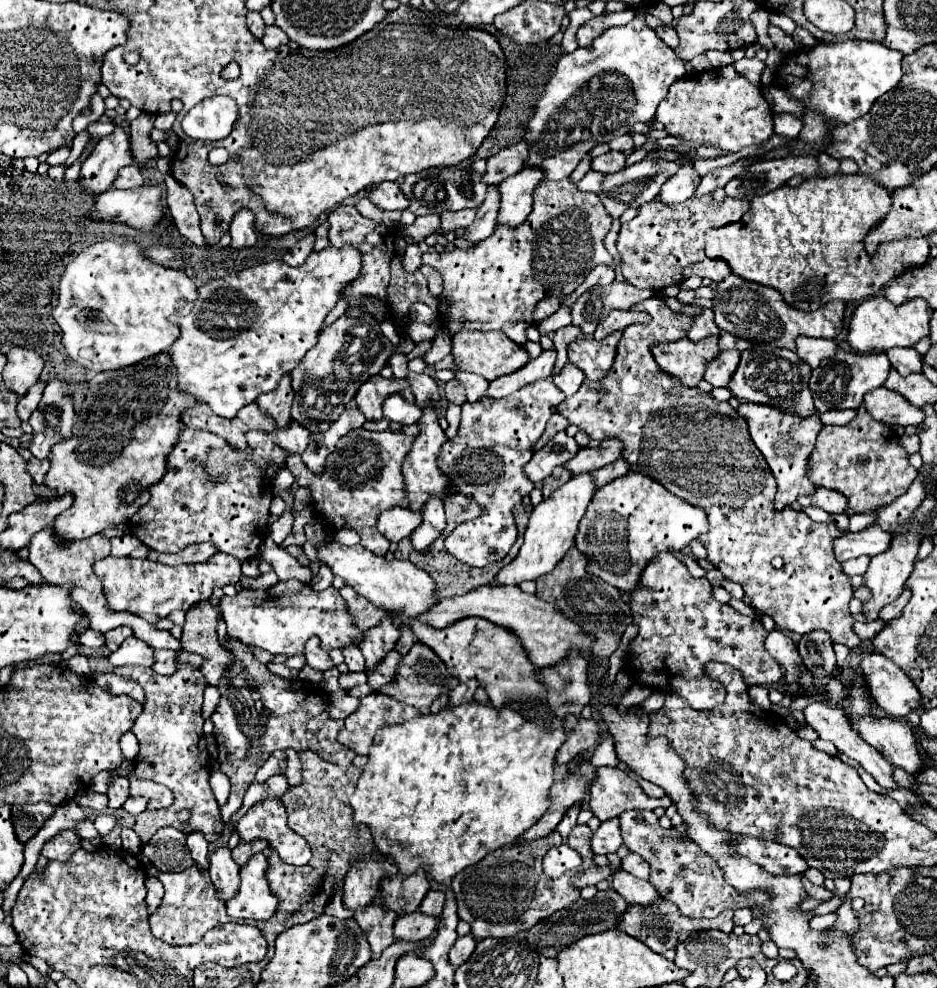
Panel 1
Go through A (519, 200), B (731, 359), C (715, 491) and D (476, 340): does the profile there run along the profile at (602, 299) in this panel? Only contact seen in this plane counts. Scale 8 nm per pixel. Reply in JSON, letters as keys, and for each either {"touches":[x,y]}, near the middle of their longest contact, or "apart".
{"A":"apart","B":"apart","C":{"touches":[642,300]},"D":"apart"}

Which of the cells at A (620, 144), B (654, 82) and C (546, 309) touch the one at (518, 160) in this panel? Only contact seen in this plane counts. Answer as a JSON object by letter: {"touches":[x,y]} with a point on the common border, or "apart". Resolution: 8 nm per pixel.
{"A":"apart","B":{"touches":[528,150]},"C":"apart"}

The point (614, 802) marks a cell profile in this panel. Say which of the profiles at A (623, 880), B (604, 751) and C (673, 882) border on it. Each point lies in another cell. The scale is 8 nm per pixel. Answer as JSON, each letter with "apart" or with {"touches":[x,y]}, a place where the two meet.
{"A":"apart","B":{"touches":[606,765]},"C":{"touches":[634,809]}}

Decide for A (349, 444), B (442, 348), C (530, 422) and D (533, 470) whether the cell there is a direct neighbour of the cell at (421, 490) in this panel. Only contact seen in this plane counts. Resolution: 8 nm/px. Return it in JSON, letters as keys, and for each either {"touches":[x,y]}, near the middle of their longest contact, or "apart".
{"A":{"touches":[402,474]},"B":"apart","C":{"touches":[439,467]},"D":"apart"}

